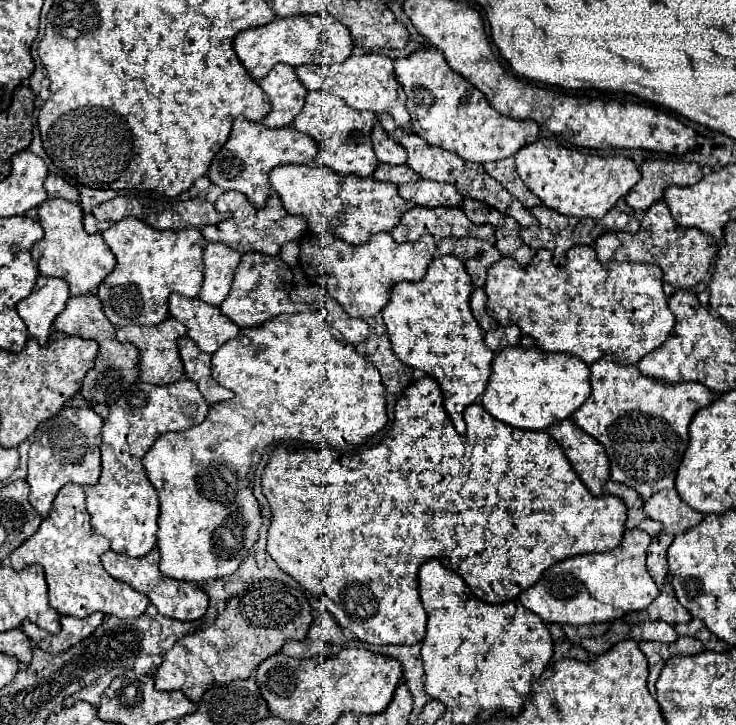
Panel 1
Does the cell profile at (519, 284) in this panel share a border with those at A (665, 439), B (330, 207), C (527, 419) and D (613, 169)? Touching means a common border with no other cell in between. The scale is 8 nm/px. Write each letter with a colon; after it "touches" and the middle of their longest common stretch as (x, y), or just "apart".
A: touches (613, 360)
B: apart
C: touches (564, 353)
D: apart

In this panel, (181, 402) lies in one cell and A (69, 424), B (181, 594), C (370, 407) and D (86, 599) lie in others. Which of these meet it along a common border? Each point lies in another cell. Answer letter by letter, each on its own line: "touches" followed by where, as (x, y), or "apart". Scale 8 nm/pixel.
A: touches (100, 458)
B: touches (132, 556)
C: touches (149, 478)
D: touches (90, 523)

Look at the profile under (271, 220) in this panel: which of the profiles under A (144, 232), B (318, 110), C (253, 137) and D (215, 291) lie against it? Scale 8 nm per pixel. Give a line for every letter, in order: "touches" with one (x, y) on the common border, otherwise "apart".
A: touches (203, 235)
B: apart
C: touches (248, 199)
D: touches (227, 245)

